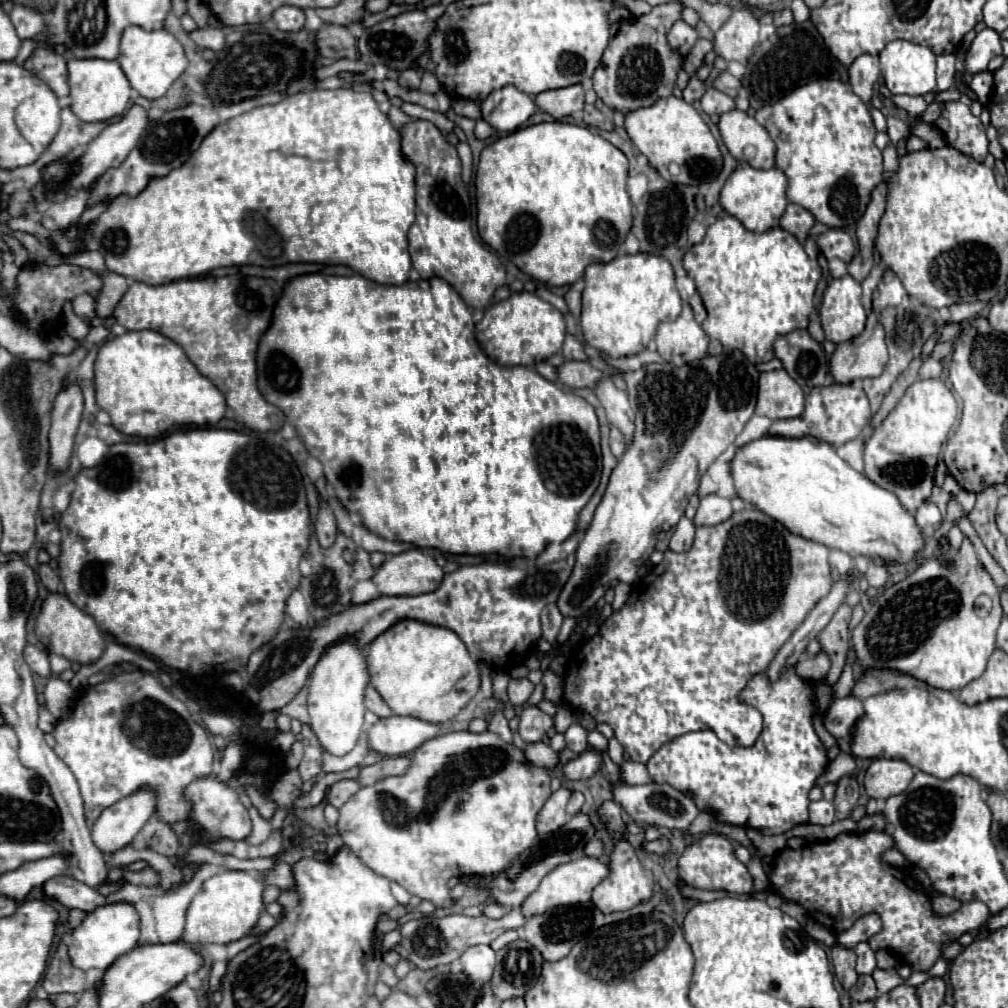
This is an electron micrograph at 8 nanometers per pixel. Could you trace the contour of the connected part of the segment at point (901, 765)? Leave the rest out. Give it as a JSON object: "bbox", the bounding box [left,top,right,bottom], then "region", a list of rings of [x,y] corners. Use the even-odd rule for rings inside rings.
{"bbox":[864,758,916,798],"region":[[[876,758],[864,778],[864,788],[870,798],[890,798],[894,794],[902,794],[910,780],[914,778],[916,770],[906,764],[904,760],[890,760],[890,758]]]}

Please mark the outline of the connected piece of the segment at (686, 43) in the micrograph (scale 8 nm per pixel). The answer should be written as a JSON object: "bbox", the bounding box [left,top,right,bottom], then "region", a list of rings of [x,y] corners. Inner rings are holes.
{"bbox":[668,20,698,56],"region":[[[678,20],[672,30],[668,32],[668,44],[672,50],[676,50],[680,56],[686,56],[690,48],[696,44],[698,34],[692,26],[688,26],[684,20]]]}

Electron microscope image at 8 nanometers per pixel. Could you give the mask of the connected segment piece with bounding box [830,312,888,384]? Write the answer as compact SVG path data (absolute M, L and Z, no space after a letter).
M872 312L860 336L836 346L830 358L830 374L836 384L850 384L856 378L880 376L886 360L884 328L878 322L878 314Z

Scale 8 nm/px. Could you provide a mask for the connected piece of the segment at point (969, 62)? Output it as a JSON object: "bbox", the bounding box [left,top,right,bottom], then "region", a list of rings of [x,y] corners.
{"bbox":[964,28,1002,76],"region":[[[988,28],[988,36],[976,34],[976,38],[974,38],[974,42],[972,42],[972,46],[964,58],[964,74],[976,76],[980,72],[986,72],[988,62],[1000,54],[1002,54],[1002,46],[1000,46],[998,32]]]}

